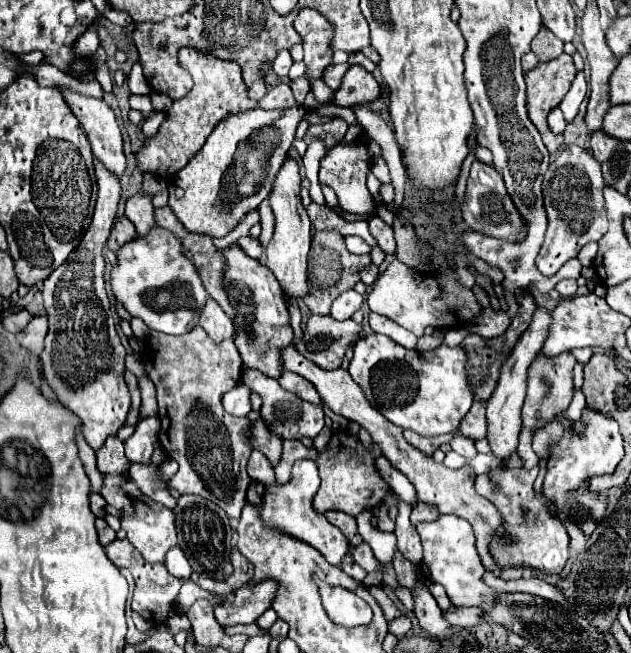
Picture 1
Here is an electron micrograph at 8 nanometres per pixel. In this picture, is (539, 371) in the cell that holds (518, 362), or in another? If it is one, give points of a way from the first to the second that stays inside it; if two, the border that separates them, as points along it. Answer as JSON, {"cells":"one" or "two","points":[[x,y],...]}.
{"cells":"two","points":[[518,448],[518,440],[522,431],[521,413],[528,389],[528,370],[540,352]]}

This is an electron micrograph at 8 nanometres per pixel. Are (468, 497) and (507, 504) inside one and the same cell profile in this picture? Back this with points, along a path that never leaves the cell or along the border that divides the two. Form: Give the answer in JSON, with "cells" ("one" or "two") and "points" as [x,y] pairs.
{"cells":"two","points":[[478,474],[475,481],[475,489],[479,495],[486,497],[491,503],[494,503],[495,507],[501,512],[504,519],[501,531]]}

